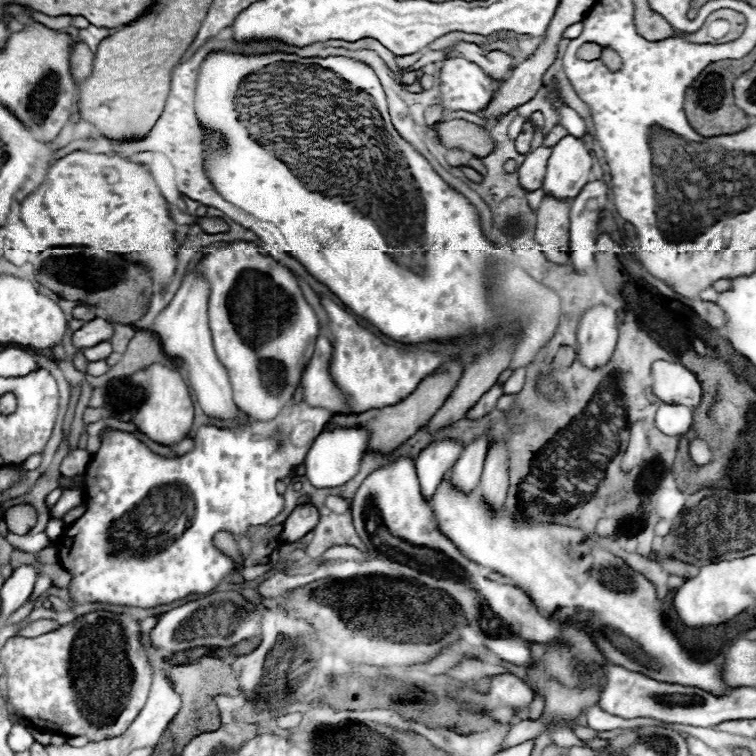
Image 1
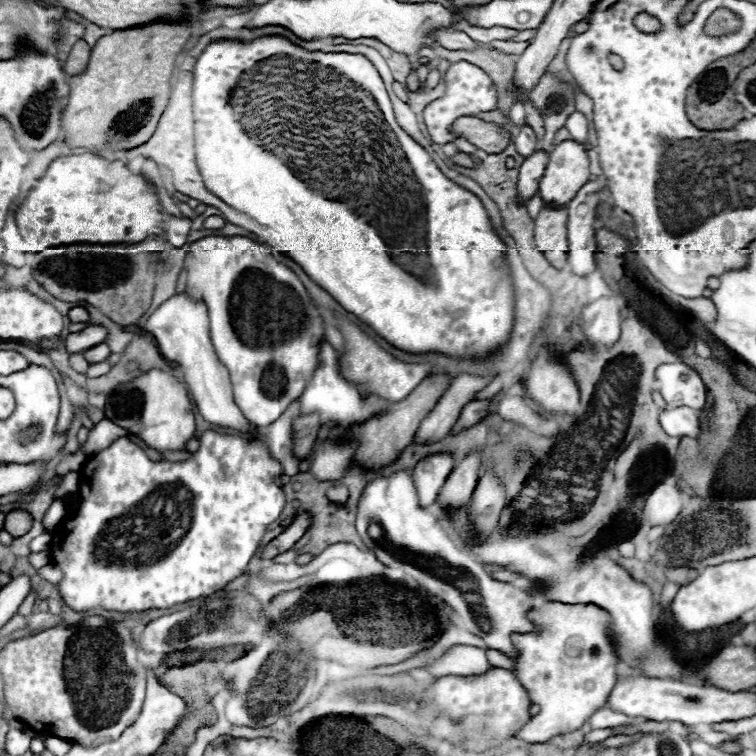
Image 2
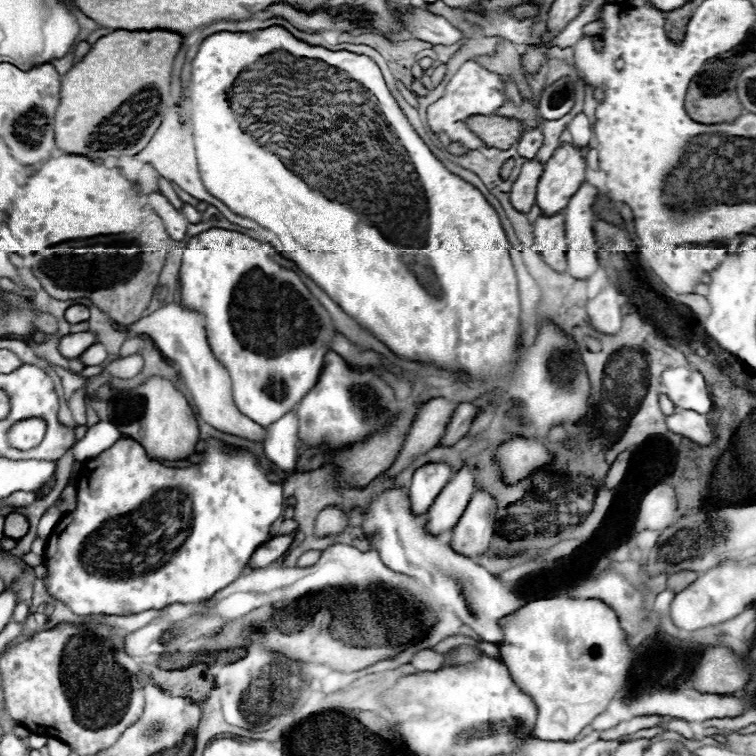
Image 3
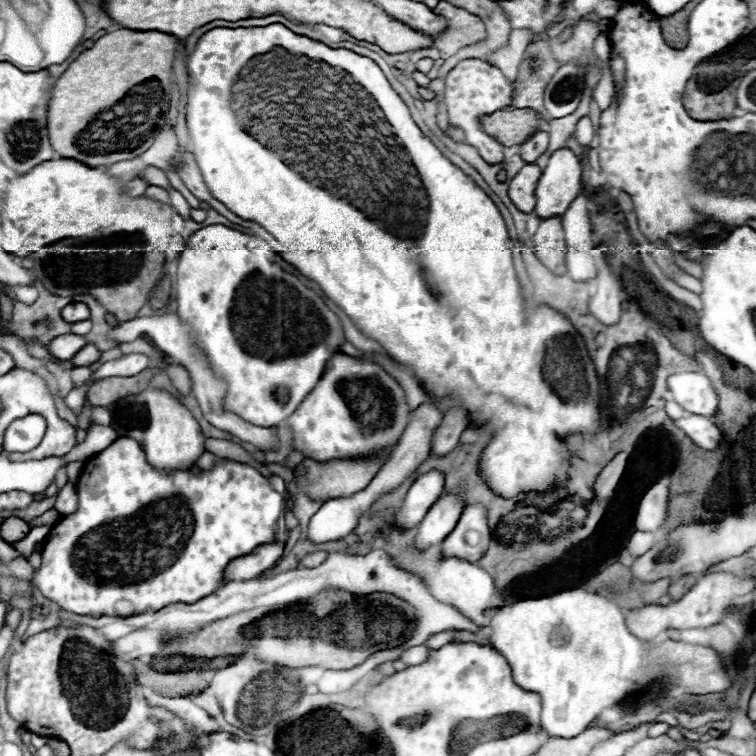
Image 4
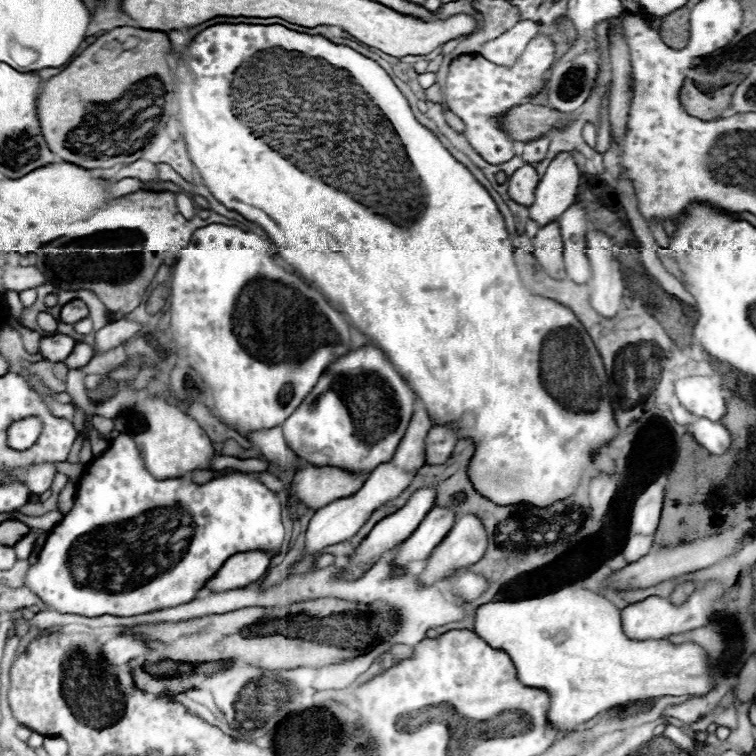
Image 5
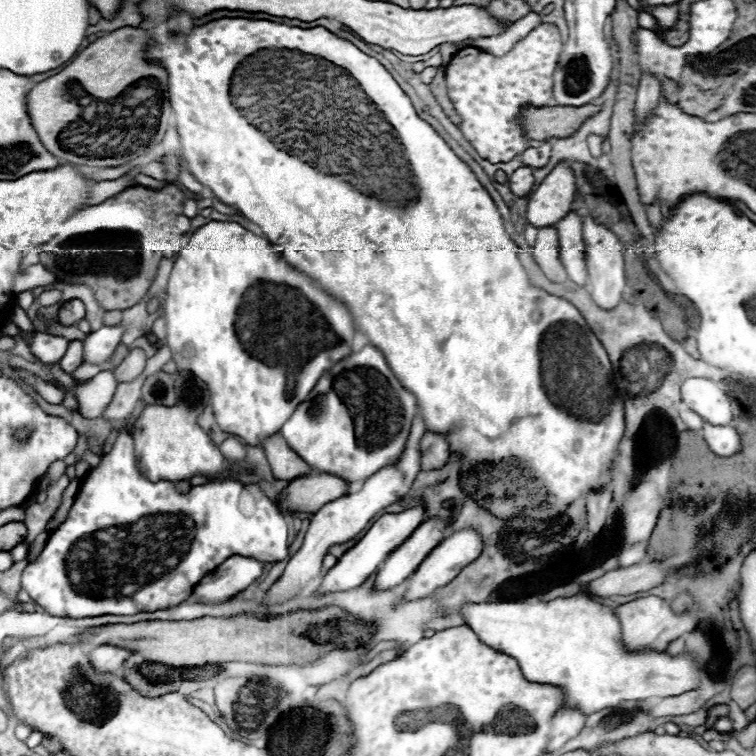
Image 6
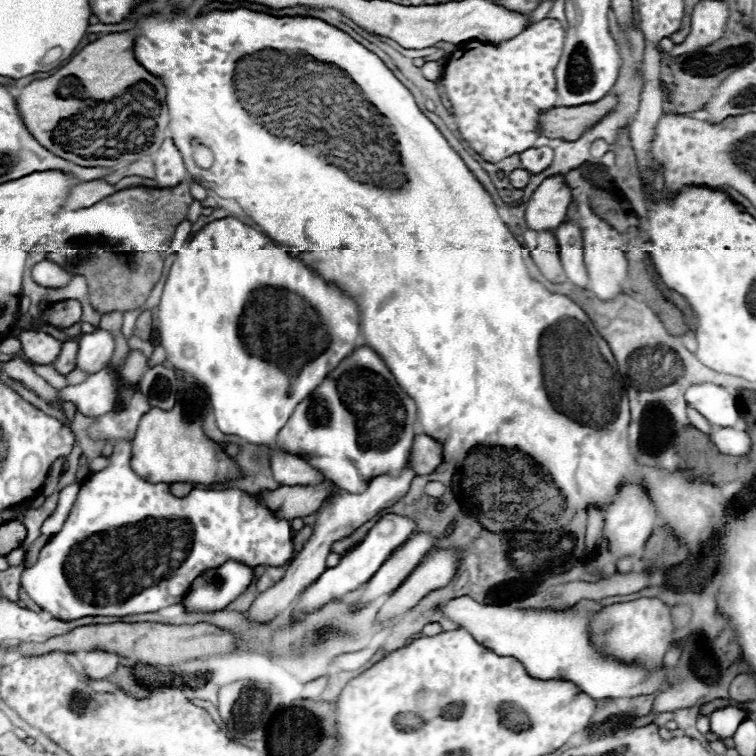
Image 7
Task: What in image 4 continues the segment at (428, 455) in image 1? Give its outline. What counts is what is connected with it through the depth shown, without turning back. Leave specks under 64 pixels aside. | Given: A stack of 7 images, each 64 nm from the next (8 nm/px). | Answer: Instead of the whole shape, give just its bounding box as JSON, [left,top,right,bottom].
[394,472,444,532]

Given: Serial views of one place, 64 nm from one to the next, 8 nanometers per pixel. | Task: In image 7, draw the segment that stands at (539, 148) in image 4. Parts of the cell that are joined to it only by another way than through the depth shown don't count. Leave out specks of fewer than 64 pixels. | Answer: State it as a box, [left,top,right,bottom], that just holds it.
[520,146,554,174]

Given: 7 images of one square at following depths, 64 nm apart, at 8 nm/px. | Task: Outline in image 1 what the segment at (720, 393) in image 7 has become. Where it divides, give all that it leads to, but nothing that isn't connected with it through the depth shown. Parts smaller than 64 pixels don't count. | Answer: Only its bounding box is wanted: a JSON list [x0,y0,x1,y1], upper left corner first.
[652,362,702,408]

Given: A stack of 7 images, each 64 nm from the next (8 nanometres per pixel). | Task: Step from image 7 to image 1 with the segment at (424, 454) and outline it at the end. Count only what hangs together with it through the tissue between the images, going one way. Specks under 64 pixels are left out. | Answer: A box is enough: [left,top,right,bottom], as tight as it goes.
[466,386,500,420]

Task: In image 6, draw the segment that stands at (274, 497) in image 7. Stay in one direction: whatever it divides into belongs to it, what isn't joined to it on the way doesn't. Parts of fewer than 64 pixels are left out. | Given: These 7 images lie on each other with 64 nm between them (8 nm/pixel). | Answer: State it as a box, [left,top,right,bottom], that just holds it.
[282,472,348,512]

